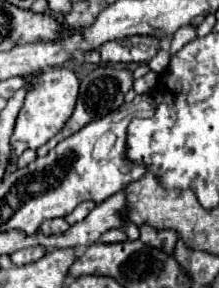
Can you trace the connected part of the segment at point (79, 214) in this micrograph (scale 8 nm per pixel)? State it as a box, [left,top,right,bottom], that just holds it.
[65,201,97,225]

